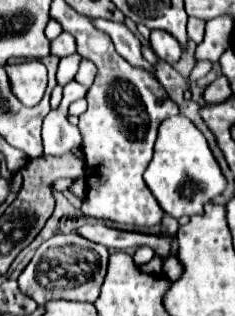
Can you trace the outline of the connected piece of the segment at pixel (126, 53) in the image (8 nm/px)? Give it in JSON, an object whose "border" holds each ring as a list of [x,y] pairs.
{"border":[[[95,18],[95,20],[91,20],[91,22],[95,24],[95,28],[99,28],[101,32],[105,32],[105,34],[111,36],[111,40],[113,40],[117,52],[119,52],[127,62],[131,62],[131,64],[135,64],[135,66],[141,66],[141,68],[151,68],[151,70],[153,70],[153,66],[151,66],[149,62],[145,62],[143,56],[141,56],[141,42],[137,40],[135,34],[129,32],[129,28],[127,28],[125,24],[121,24],[121,22],[111,22],[111,20],[103,20],[103,18]]]}

